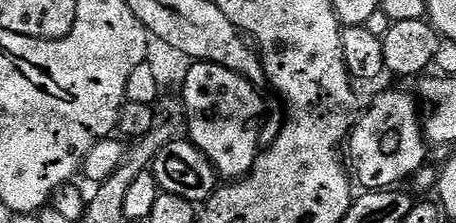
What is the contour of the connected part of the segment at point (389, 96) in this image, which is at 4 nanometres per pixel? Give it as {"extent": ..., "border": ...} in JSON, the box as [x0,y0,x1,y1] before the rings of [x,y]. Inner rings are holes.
{"extent":[348,92,428,190],"border":[[[382,92],[370,104],[370,109],[357,117],[353,132],[348,137],[348,156],[354,159],[352,172],[366,190],[393,188],[401,180],[414,176],[426,160],[428,141],[423,135],[423,121],[415,97],[406,92]]]}

